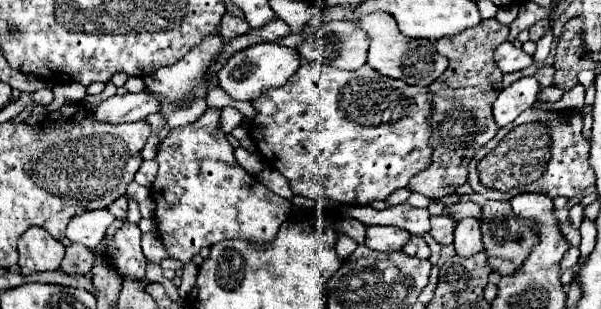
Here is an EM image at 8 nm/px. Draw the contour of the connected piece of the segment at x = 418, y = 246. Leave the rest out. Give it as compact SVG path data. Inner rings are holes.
M410 236L410 240L402 246L402 252L408 256L420 256L420 258L430 258L430 248L424 242L422 236Z

